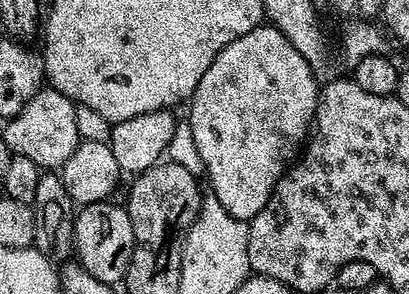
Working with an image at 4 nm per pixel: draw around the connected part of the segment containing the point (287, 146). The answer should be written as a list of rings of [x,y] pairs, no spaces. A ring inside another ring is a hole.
[[[261,24],[246,32],[246,36],[238,36],[236,42],[226,44],[196,85],[196,93],[190,99],[191,105],[196,105],[195,133],[203,136],[208,125],[212,125],[208,130],[210,141],[245,142],[248,145],[200,146],[201,160],[204,161],[203,173],[208,176],[208,182],[212,185],[209,186],[211,193],[216,194],[230,216],[251,220],[258,212],[262,212],[262,208],[270,200],[272,190],[289,169],[293,159],[301,153],[309,137],[318,105],[318,82],[316,86],[312,70],[313,63],[284,35],[283,30],[276,29],[272,24]],[[244,121],[253,122],[256,126],[236,126]]]

